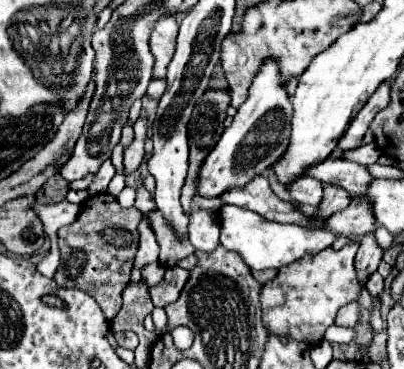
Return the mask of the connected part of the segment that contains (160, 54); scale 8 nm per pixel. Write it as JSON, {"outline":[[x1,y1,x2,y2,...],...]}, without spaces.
{"outline":[[161,17,161,21,157,21,157,25,153,27,151,41,149,41,151,53,155,57,153,77,165,77,167,65,169,65,169,61,173,57,177,31,179,31,179,25,177,25,175,17]]}

